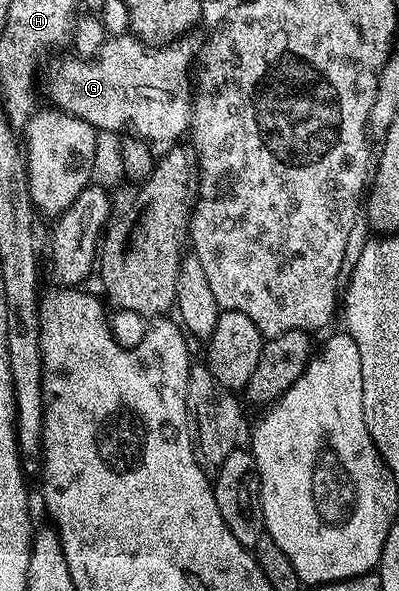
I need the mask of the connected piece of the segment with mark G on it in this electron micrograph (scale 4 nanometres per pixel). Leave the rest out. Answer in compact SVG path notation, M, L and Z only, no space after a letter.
M126 33L114 41L107 41L93 61L80 57L72 58L63 59L51 68L46 68L47 95L51 98L48 100L59 110L68 111L70 115L83 119L99 133L119 131L122 127L128 127L135 134L132 136L151 145L171 145L182 140L179 139L182 135L184 138L188 134L193 102L193 64L197 59L197 43L195 47L191 37L174 39L166 45L152 45Z

